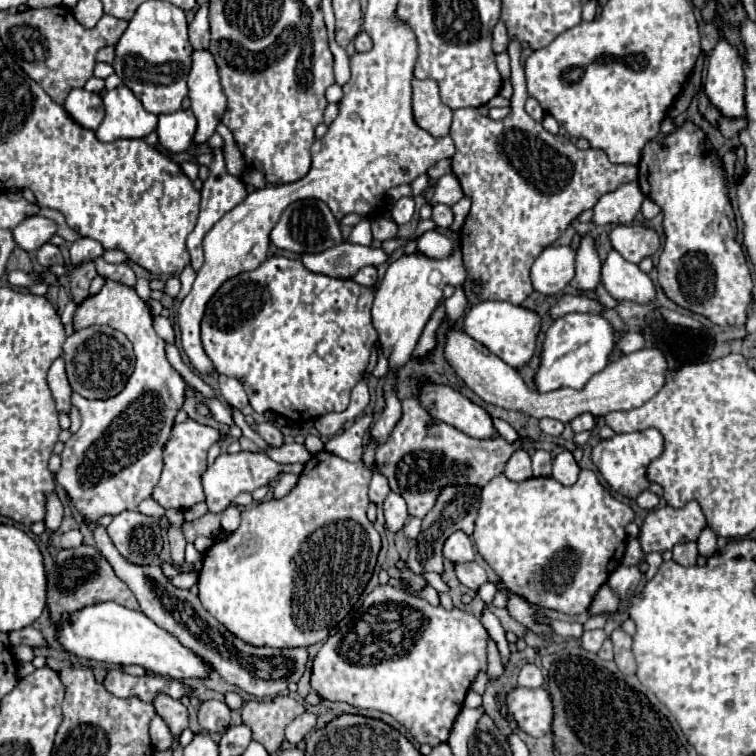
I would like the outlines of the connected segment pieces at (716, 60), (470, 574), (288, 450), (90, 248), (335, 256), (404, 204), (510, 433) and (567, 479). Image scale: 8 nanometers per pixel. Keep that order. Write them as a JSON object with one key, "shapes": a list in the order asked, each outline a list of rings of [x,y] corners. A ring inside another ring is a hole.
{"shapes":[[[[720,38],[708,56],[704,90],[710,102],[728,118],[740,118],[744,108],[744,62],[738,50]]],[[[476,562],[454,564],[454,572],[456,572],[458,580],[460,580],[464,586],[468,586],[470,590],[478,590],[478,586],[488,580],[484,568],[482,568],[480,564],[476,564]]],[[[284,444],[276,450],[266,450],[266,454],[274,460],[274,462],[280,462],[280,464],[306,464],[310,460],[310,452],[300,446],[300,444]]],[[[80,238],[70,248],[70,260],[74,268],[82,266],[84,262],[92,262],[100,258],[102,254],[104,254],[104,246],[92,238]]],[[[348,240],[318,254],[302,254],[302,264],[316,274],[334,278],[352,278],[362,266],[378,266],[388,260],[388,254],[380,248],[358,246]]],[[[400,198],[400,200],[392,206],[390,214],[392,214],[392,218],[394,218],[396,224],[400,224],[400,226],[406,224],[406,222],[412,218],[412,214],[414,214],[414,200],[412,200],[412,198]]],[[[492,418],[492,422],[494,422],[496,432],[498,432],[502,438],[506,438],[508,442],[514,442],[514,440],[518,438],[516,430],[514,430],[514,428],[512,428],[508,422],[504,422],[504,420],[500,420],[500,418]]],[[[564,450],[554,458],[554,466],[552,466],[552,478],[556,478],[560,484],[564,486],[572,486],[578,480],[580,474],[580,466],[576,464],[574,456]]]]}

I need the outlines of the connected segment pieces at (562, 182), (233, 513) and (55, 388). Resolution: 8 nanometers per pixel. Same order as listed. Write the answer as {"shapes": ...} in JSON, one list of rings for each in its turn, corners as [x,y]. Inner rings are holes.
{"shapes":[[[[512,40],[508,52],[512,64],[510,82],[514,86],[512,112],[504,120],[492,120],[482,118],[476,108],[460,108],[454,112],[450,128],[450,138],[456,144],[452,170],[464,194],[472,196],[472,208],[460,236],[468,268],[464,288],[471,304],[484,300],[522,304],[534,292],[530,266],[536,256],[556,242],[572,220],[580,212],[590,210],[600,196],[638,178],[634,164],[612,164],[598,148],[580,150],[566,136],[550,134],[528,116],[524,110],[528,90],[524,68],[520,66],[520,44]],[[470,280],[482,284],[478,296],[472,294]]],[[[230,504],[230,506],[220,514],[220,518],[222,518],[222,528],[224,528],[226,532],[234,532],[234,530],[238,528],[238,524],[240,524],[240,508],[234,506],[234,504]]],[[[56,358],[52,362],[52,366],[48,368],[48,386],[52,390],[56,408],[60,412],[68,412],[70,410],[70,394],[72,394],[72,388],[68,384],[68,378],[66,378],[66,372],[64,372],[64,360],[62,358]]]]}

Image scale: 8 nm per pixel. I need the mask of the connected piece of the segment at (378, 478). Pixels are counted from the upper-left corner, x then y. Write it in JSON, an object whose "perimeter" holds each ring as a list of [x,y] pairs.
{"perimeter":[[[374,472],[372,480],[370,480],[370,500],[374,504],[380,504],[380,502],[384,502],[384,498],[386,498],[388,492],[390,492],[390,486],[386,482],[386,476]]]}

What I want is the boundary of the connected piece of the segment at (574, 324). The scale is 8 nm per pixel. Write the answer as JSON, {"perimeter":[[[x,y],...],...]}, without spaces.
{"perimeter":[[[566,314],[550,326],[544,340],[544,350],[540,358],[540,368],[536,372],[536,388],[540,392],[556,390],[556,388],[584,388],[590,376],[602,372],[608,366],[608,356],[614,350],[616,330],[610,320],[602,314]]]}

